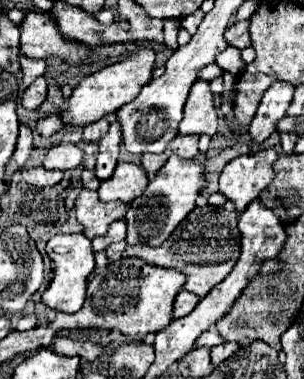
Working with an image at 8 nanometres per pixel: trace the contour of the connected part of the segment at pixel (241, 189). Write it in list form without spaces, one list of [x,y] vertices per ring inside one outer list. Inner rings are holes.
[[[264,149],[254,155],[242,155],[232,159],[220,175],[220,193],[236,205],[236,211],[244,211],[260,191],[272,183],[272,163],[278,159],[274,149]]]

